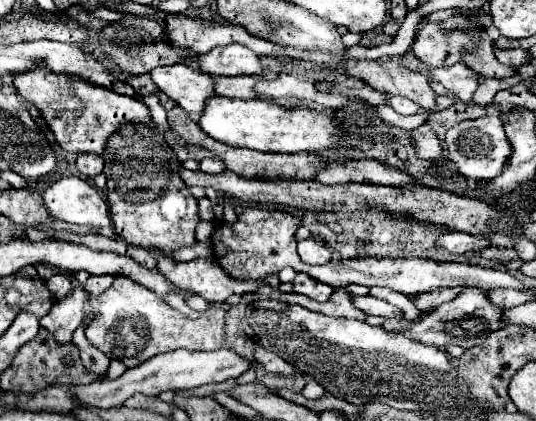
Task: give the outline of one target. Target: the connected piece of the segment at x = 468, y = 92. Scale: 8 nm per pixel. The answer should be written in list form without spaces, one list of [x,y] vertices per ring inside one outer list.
[[[455,64],[455,66],[441,66],[429,72],[429,82],[439,82],[443,84],[449,92],[453,92],[453,96],[457,96],[463,102],[469,102],[473,92],[477,90],[477,80],[475,80],[477,72],[473,72],[469,66]]]

